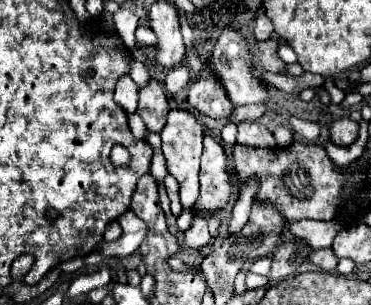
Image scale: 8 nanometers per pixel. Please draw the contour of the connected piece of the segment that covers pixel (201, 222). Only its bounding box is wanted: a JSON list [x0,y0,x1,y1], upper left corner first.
[184,211,210,249]

